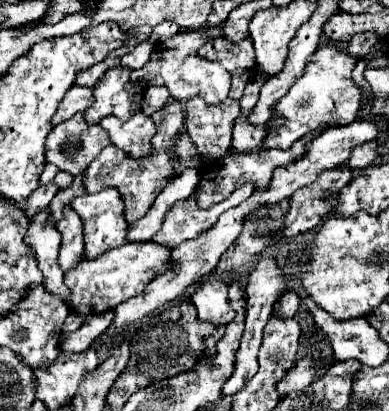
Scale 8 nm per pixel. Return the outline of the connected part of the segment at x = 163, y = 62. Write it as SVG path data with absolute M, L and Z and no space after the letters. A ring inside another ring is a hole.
M198 31L176 33L172 37L172 47L166 43L158 51L158 55L154 59L150 59L148 65L144 65L142 69L136 69L136 71L130 73L130 81L138 83L142 87L164 85L176 101L188 101L188 99L200 97L208 105L222 103L228 97L228 91L230 91L230 73L224 67L220 67L218 63L210 63L210 61L200 59L196 55L198 49L204 43L206 43L206 37L198 35Z

